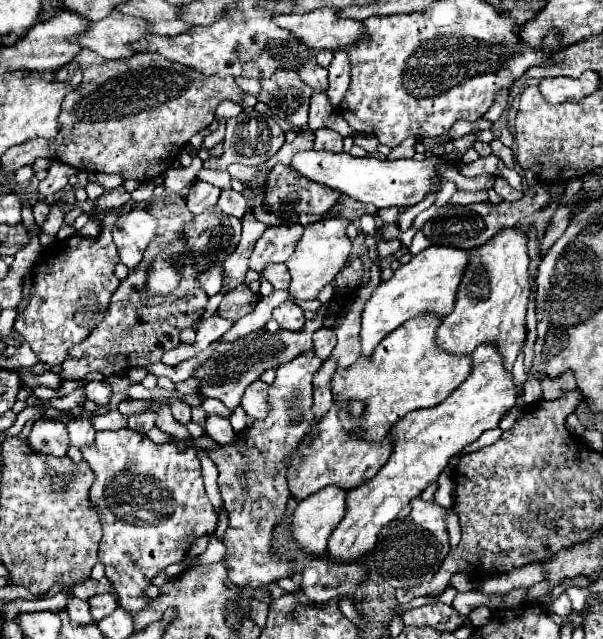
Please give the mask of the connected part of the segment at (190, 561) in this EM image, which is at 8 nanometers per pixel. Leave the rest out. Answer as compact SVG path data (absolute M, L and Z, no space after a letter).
M213 531L209 534L209 546L207 546L207 550L201 556L197 556L197 558L185 558L183 566L185 566L185 570L191 570L195 566L221 562L223 554L225 554L225 546L223 546L223 542L215 536L215 531Z

